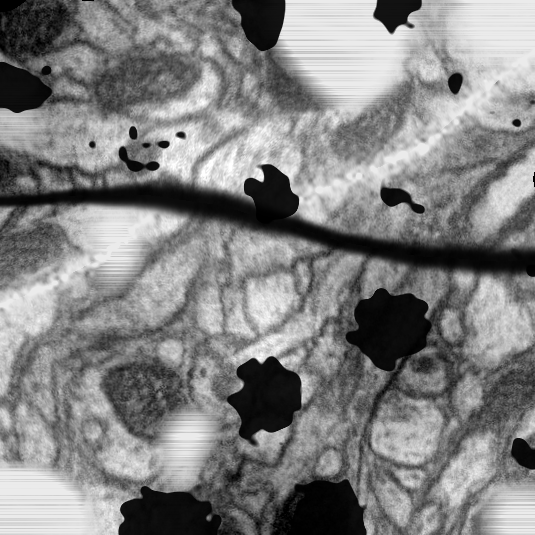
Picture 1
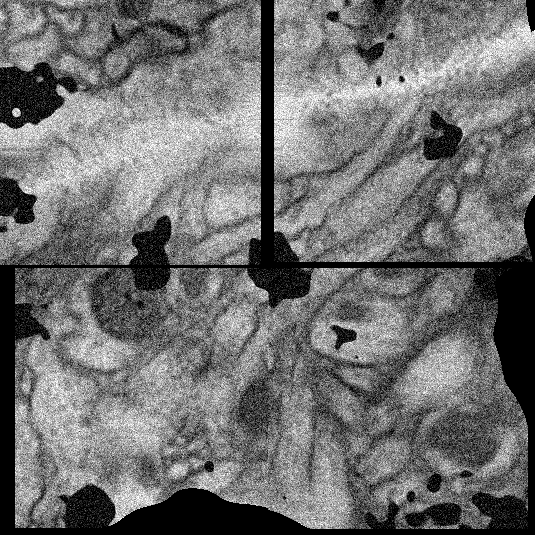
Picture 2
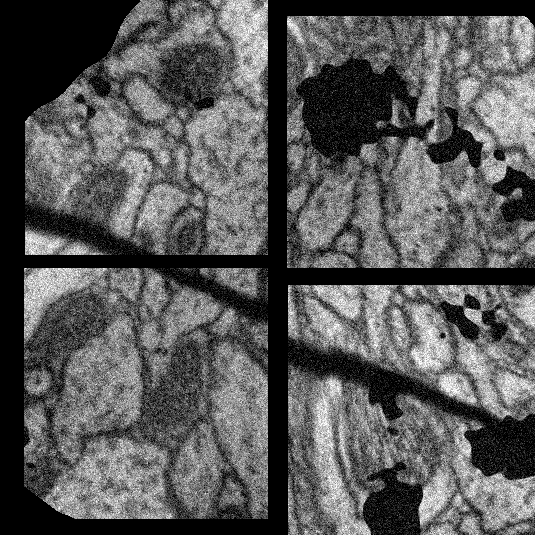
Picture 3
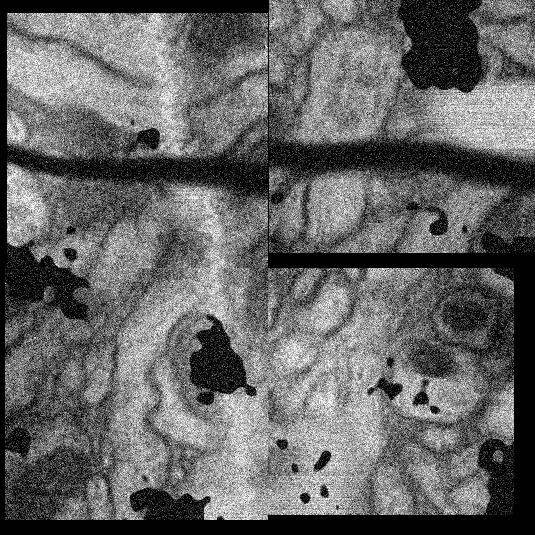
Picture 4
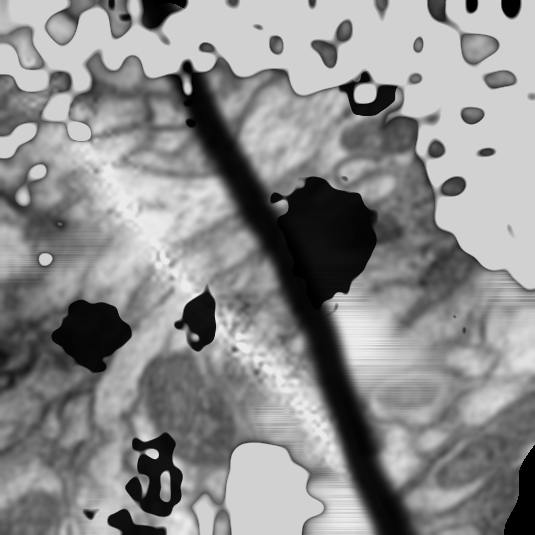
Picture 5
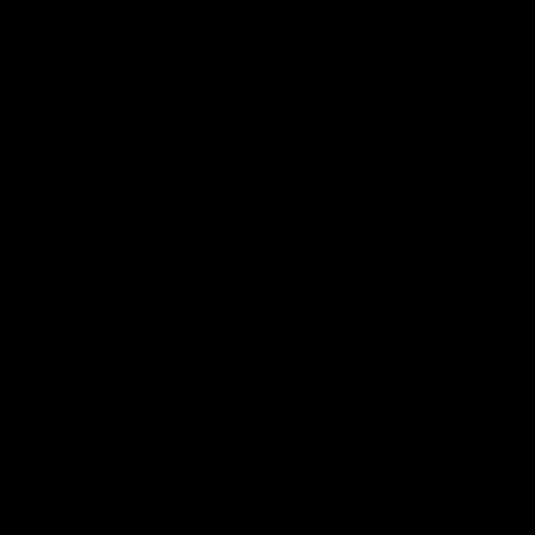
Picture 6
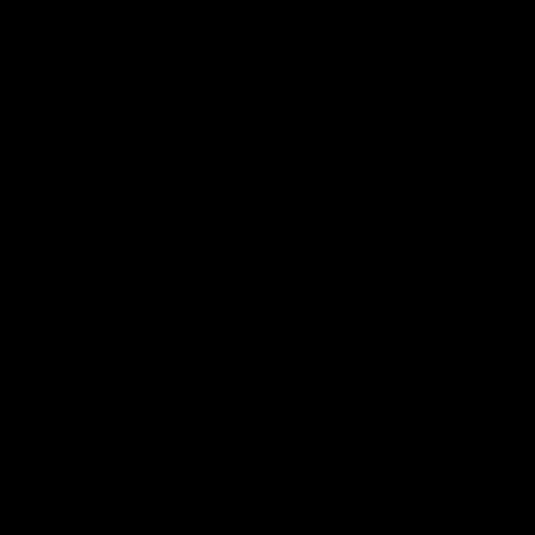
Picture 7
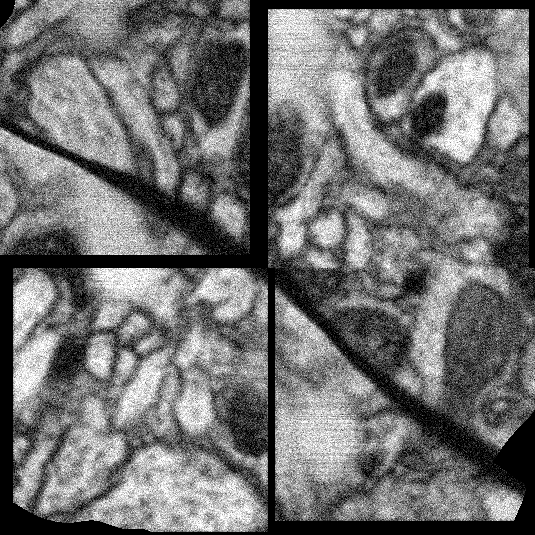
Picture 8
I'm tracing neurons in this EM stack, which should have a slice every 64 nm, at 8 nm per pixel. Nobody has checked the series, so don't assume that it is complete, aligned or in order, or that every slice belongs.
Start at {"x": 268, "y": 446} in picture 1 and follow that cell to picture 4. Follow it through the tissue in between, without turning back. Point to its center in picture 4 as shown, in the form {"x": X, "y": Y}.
{"x": 291, "y": 356}

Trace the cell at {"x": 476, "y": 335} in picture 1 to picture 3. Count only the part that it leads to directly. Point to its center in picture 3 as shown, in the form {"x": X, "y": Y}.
{"x": 527, "y": 110}

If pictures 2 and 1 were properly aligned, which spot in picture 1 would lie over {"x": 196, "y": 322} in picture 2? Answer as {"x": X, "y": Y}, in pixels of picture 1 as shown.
{"x": 226, "y": 424}

